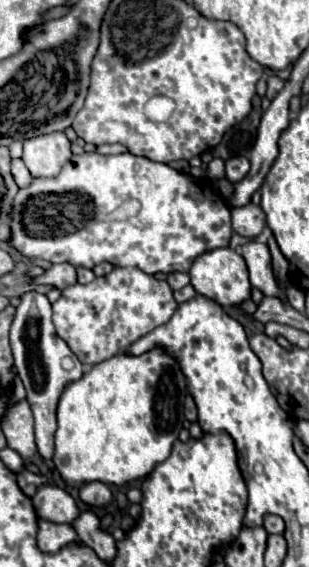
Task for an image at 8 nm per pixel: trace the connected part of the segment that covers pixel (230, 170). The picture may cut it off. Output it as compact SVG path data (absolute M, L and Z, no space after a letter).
M236 156L226 162L226 178L230 182L240 182L250 170L250 162L246 156Z

